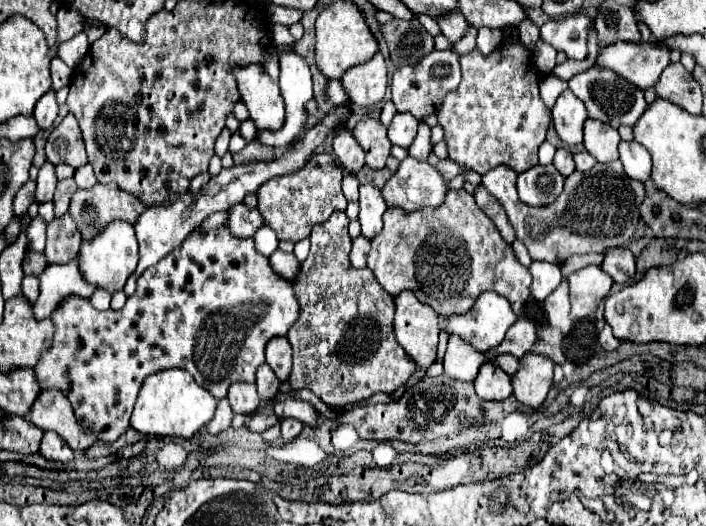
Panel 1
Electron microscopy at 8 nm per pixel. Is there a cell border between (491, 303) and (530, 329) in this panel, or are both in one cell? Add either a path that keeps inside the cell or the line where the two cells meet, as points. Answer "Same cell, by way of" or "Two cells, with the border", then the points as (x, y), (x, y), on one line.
Two cells, with the border (485, 353), (502, 343), (506, 332), (509, 332), (511, 325), (514, 325), (520, 316)

